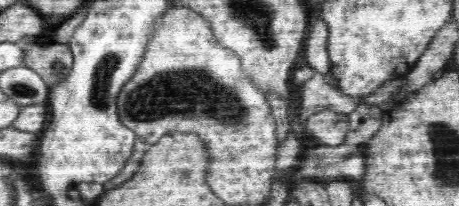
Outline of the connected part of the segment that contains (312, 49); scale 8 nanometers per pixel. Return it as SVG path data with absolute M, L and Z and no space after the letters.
M321 17L311 25L308 31L306 45L303 46L302 55L314 71L325 74L329 71L328 59L328 29Z

